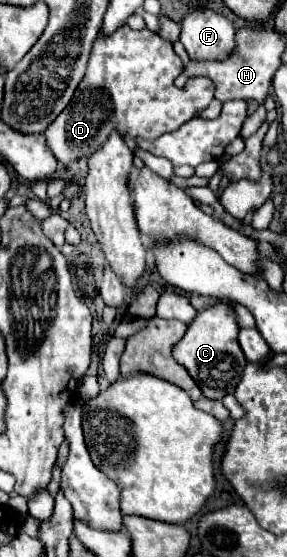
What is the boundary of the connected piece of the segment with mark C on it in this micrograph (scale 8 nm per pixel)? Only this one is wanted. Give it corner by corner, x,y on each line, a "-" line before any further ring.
218,301
212,307
198,311
198,315
188,323
186,335
172,347
172,355
180,361
192,379
202,389
202,395
208,399
222,399
236,389
236,383
242,377
246,367
246,357
238,345
238,323
234,305
230,301

